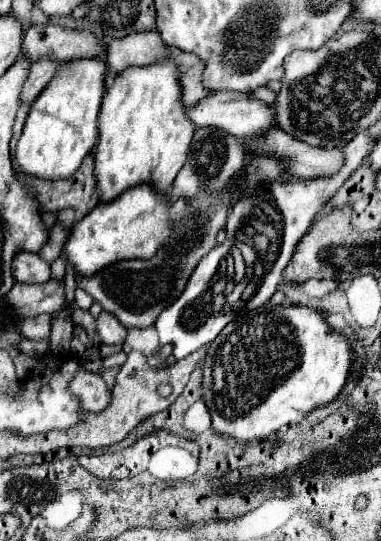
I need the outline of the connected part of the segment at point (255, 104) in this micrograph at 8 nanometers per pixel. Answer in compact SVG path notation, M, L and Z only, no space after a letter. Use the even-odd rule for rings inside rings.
M225 91L225 93L213 93L211 97L207 97L203 103L191 107L187 111L189 119L195 123L195 127L219 127L235 137L255 137L261 135L263 131L269 131L271 127L275 127L275 107L273 105L263 105L259 99L253 99L247 93L239 93L239 91Z

